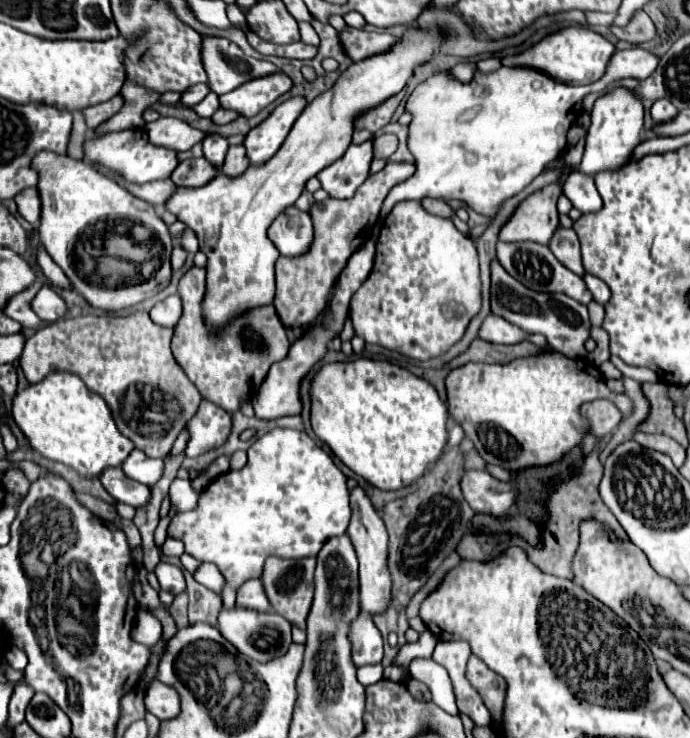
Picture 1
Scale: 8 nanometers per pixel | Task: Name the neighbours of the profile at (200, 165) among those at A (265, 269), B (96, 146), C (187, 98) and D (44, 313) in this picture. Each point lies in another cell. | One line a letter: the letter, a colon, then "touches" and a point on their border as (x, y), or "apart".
A: touches (200, 185)
B: touches (174, 169)
C: apart
D: apart

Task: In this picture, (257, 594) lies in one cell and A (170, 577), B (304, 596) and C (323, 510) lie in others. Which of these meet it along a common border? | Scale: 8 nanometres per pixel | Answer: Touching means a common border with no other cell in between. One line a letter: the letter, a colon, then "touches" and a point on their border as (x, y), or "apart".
A: apart
B: touches (265, 594)
C: touches (241, 584)

